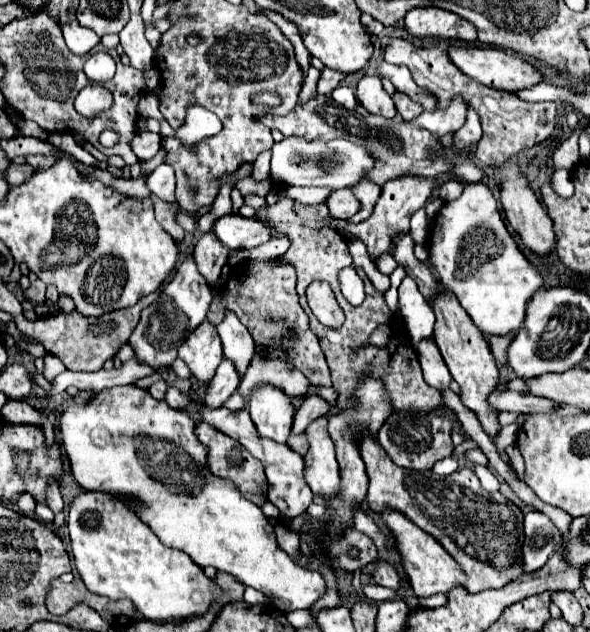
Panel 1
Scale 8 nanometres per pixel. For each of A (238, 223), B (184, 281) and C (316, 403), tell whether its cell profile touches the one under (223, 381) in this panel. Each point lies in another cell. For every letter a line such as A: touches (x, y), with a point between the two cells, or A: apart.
A: apart
B: apart
C: apart

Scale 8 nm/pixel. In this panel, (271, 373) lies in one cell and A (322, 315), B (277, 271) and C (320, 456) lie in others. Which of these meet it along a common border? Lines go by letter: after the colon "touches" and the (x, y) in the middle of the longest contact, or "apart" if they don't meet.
A: apart
B: touches (286, 363)
C: apart

